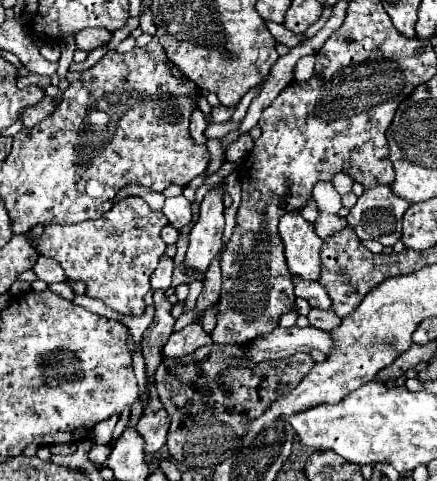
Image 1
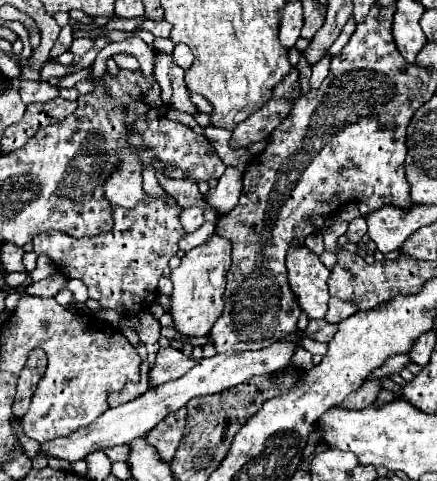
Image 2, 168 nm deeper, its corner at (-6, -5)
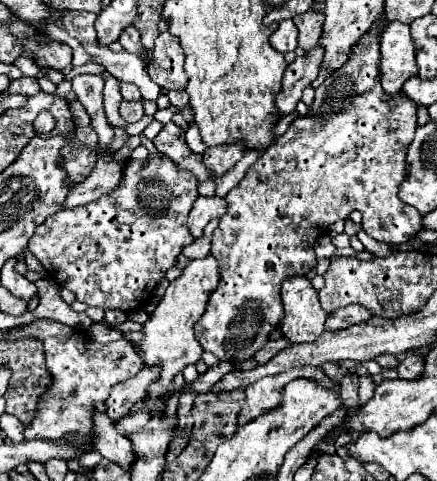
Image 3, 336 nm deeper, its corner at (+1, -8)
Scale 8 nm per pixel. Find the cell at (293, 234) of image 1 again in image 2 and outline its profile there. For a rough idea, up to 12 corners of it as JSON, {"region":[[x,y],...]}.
{"region":[[306,245],[290,247],[288,283],[310,319],[328,309],[330,269]]}

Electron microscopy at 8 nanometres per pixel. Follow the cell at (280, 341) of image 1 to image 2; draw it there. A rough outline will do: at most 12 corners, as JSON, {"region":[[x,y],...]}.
{"region":[[298,345],[218,353],[92,425],[42,443],[84,459],[144,437],[192,397],[288,367]]}

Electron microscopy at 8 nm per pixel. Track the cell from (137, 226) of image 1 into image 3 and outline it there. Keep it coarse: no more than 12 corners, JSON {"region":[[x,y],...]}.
{"region":[[127,160],[27,246],[79,302],[133,312],[181,250],[193,172]]}

